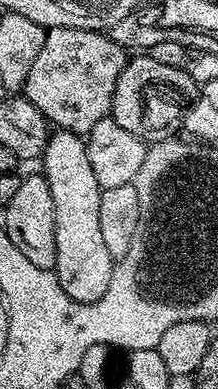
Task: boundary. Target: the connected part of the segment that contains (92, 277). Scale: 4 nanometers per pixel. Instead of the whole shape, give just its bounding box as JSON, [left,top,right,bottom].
[43,130,115,302]

